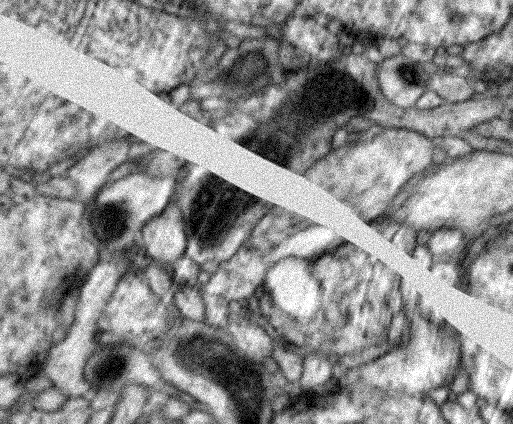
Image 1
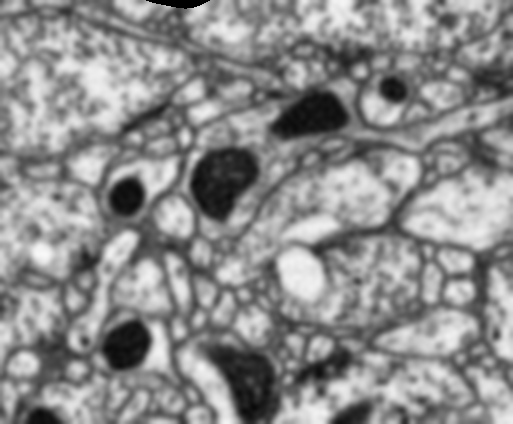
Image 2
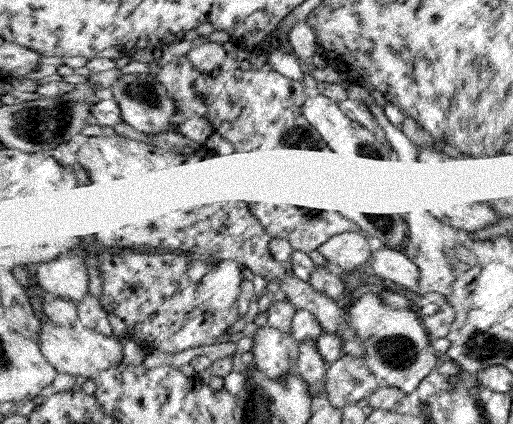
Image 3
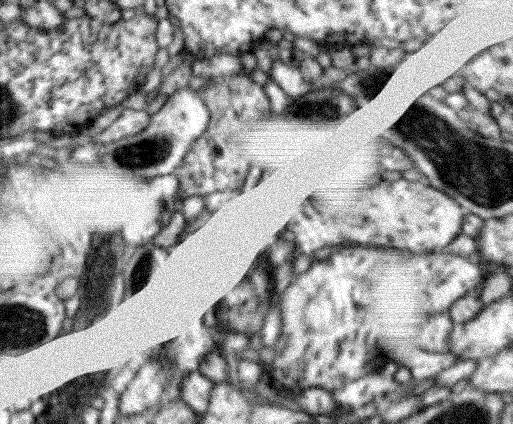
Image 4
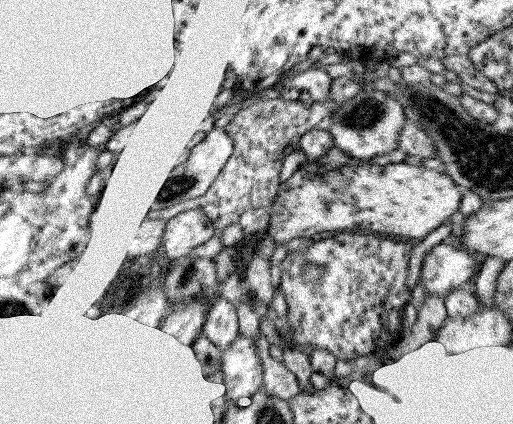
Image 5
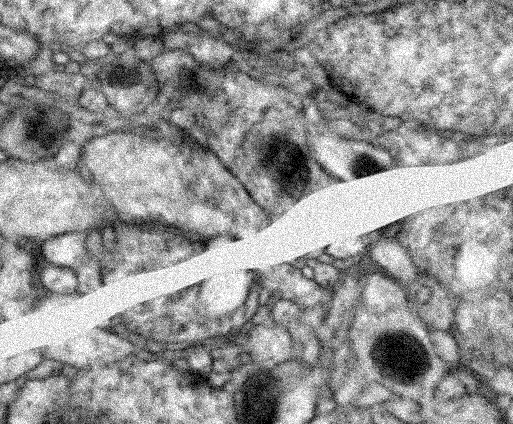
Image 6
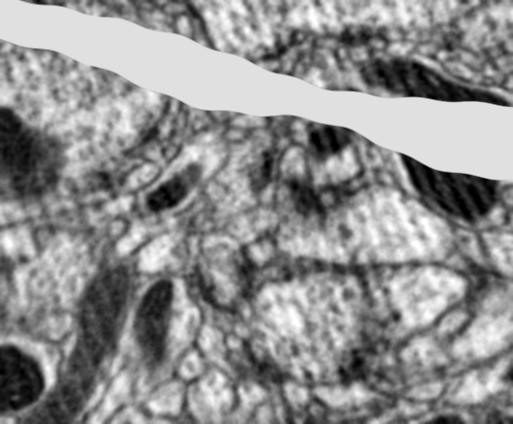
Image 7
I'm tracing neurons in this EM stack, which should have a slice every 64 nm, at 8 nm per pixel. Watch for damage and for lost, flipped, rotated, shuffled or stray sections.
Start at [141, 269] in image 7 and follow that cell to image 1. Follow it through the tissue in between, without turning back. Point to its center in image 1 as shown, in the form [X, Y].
[164, 238]

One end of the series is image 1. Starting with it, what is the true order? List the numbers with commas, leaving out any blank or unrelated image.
1, 2, 6, 3, 5, 4, 7

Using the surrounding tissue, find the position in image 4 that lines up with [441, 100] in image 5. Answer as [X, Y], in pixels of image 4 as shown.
[436, 115]

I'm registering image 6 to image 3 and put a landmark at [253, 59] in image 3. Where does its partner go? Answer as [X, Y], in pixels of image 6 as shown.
[259, 67]

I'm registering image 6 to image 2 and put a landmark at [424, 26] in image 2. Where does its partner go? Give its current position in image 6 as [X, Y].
[72, 18]

